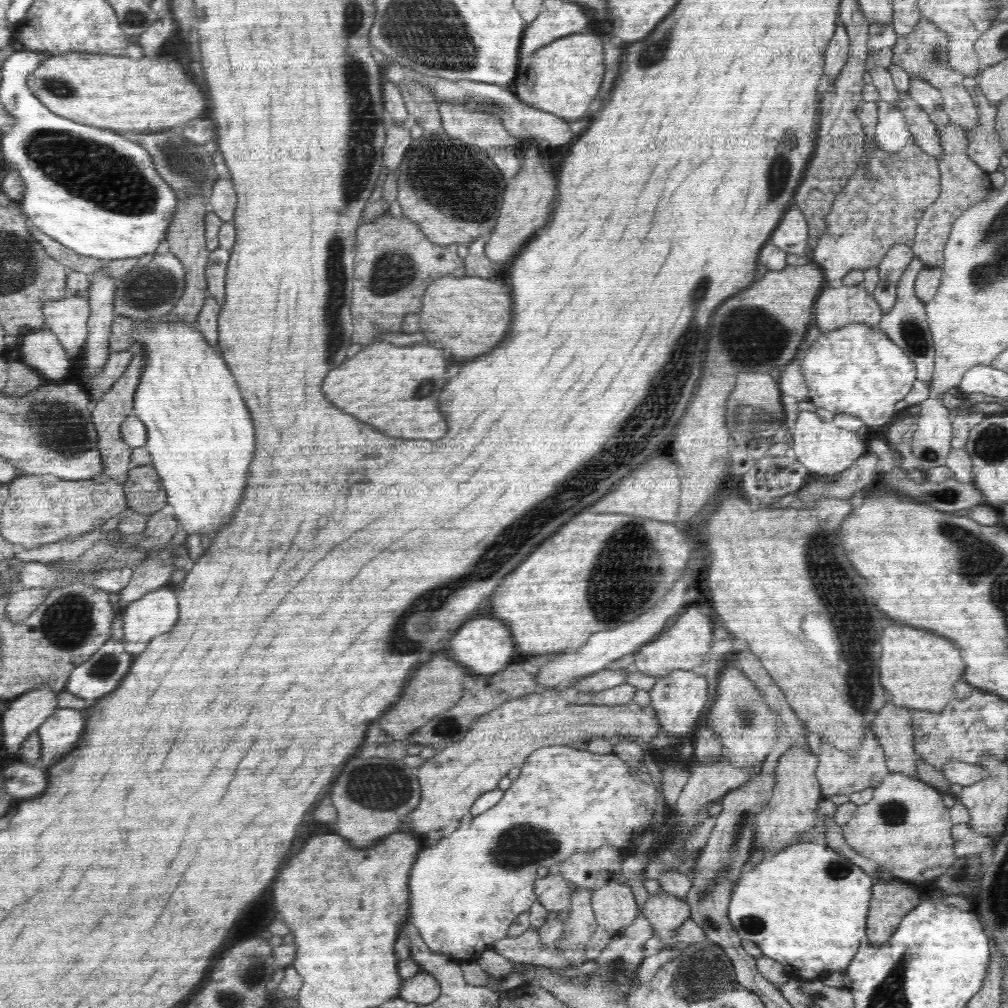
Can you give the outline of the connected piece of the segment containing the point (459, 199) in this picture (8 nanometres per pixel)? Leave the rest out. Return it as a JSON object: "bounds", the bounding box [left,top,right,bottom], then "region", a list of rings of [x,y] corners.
{"bounds":[397,127,507,246],"region":[[[440,127],[431,133],[424,130],[423,135],[415,138],[399,164],[397,200],[402,207],[403,216],[421,227],[424,235],[433,244],[449,246],[468,245],[480,236],[489,235],[496,226],[495,219],[503,204],[504,188],[507,187],[503,174],[494,166],[492,158],[486,156],[481,148],[472,146],[460,139],[450,138]]]}

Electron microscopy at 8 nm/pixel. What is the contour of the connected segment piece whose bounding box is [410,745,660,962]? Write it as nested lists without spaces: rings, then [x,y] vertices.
[[[550,746],[540,748],[528,756],[528,760],[524,762],[520,774],[511,782],[511,786],[503,792],[502,798],[498,804],[490,808],[486,812],[475,816],[468,825],[458,826],[457,829],[448,837],[440,839],[434,843],[432,848],[422,850],[416,858],[416,864],[412,867],[410,874],[410,918],[412,924],[418,928],[420,939],[426,942],[432,952],[442,953],[451,959],[460,962],[461,960],[470,960],[472,954],[480,954],[481,952],[490,950],[493,942],[507,936],[510,925],[515,921],[515,918],[529,910],[529,908],[537,901],[533,884],[538,879],[536,872],[540,870],[540,866],[547,866],[553,869],[554,866],[562,861],[570,858],[576,852],[595,851],[602,844],[610,844],[619,847],[622,854],[631,855],[640,837],[648,830],[652,812],[656,808],[656,800],[660,796],[660,788],[654,784],[650,772],[646,766],[634,770],[630,766],[626,766],[626,762],[621,760],[614,753],[611,754],[592,754],[588,750],[572,749],[570,746]]]

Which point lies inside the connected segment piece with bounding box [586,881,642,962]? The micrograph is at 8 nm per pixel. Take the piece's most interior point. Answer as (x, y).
(615, 908)

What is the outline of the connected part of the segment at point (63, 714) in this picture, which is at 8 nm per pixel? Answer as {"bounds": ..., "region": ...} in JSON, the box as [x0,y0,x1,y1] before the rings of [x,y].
{"bounds":[35,708,84,768],"region":[[[56,708],[56,712],[35,730],[42,745],[39,767],[48,768],[56,764],[62,754],[68,754],[80,740],[84,724],[84,716],[75,708]]]}

